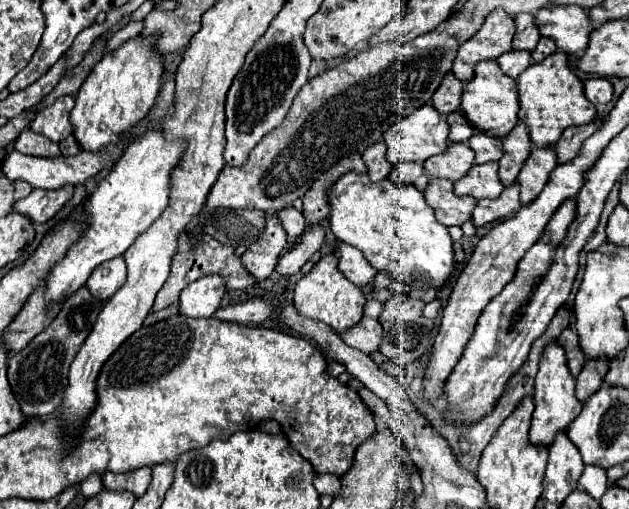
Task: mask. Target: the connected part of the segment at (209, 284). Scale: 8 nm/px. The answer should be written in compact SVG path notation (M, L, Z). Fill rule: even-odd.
M210 274L190 282L180 294L180 314L190 318L208 318L220 308L224 292L226 284L220 274Z

